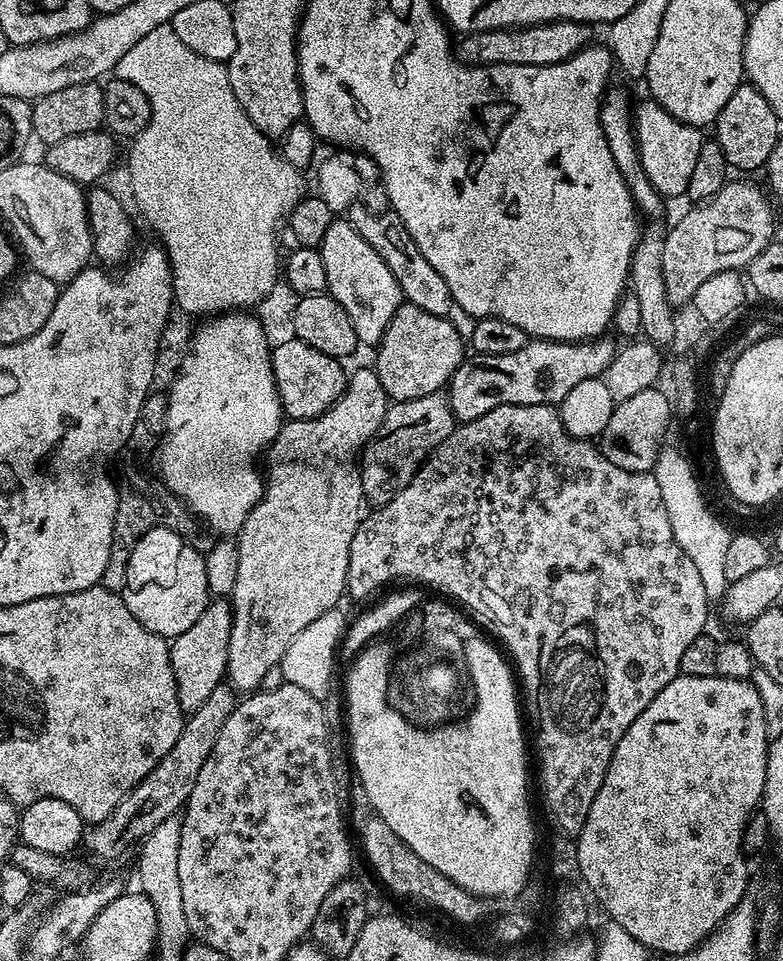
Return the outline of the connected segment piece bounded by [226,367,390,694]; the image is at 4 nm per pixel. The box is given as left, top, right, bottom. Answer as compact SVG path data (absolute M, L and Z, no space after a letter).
M371 367L360 368L356 373L351 373L348 376L348 387L344 389L344 393L320 416L315 416L309 420L288 420L281 423L280 433L276 435L274 442L267 449L268 476L266 472L266 483L263 485L262 495L256 501L256 505L250 510L250 514L244 519L244 525L238 529L238 536L240 536L240 540L238 539L238 543L236 544L236 549L238 550L238 578L230 597L232 605L232 633L230 634L230 650L228 651L228 671L226 676L232 686L241 693L248 694L253 690L259 689L262 678L266 676L266 670L279 665L282 654L286 654L286 646L290 646L290 642L294 642L294 637L297 634L302 634L302 630L306 630L306 626L310 626L310 622L314 622L314 618L322 618L322 614L326 614L326 610L335 608L341 603L339 601L340 595L342 597L345 595L348 582L350 542L354 542L354 534L358 530L362 513L366 508L364 491L362 490L362 482L360 481L358 457L363 453L364 448L368 445L368 441L377 432L378 426L384 421L389 402L385 391L382 390L381 380L378 378L375 369Z

